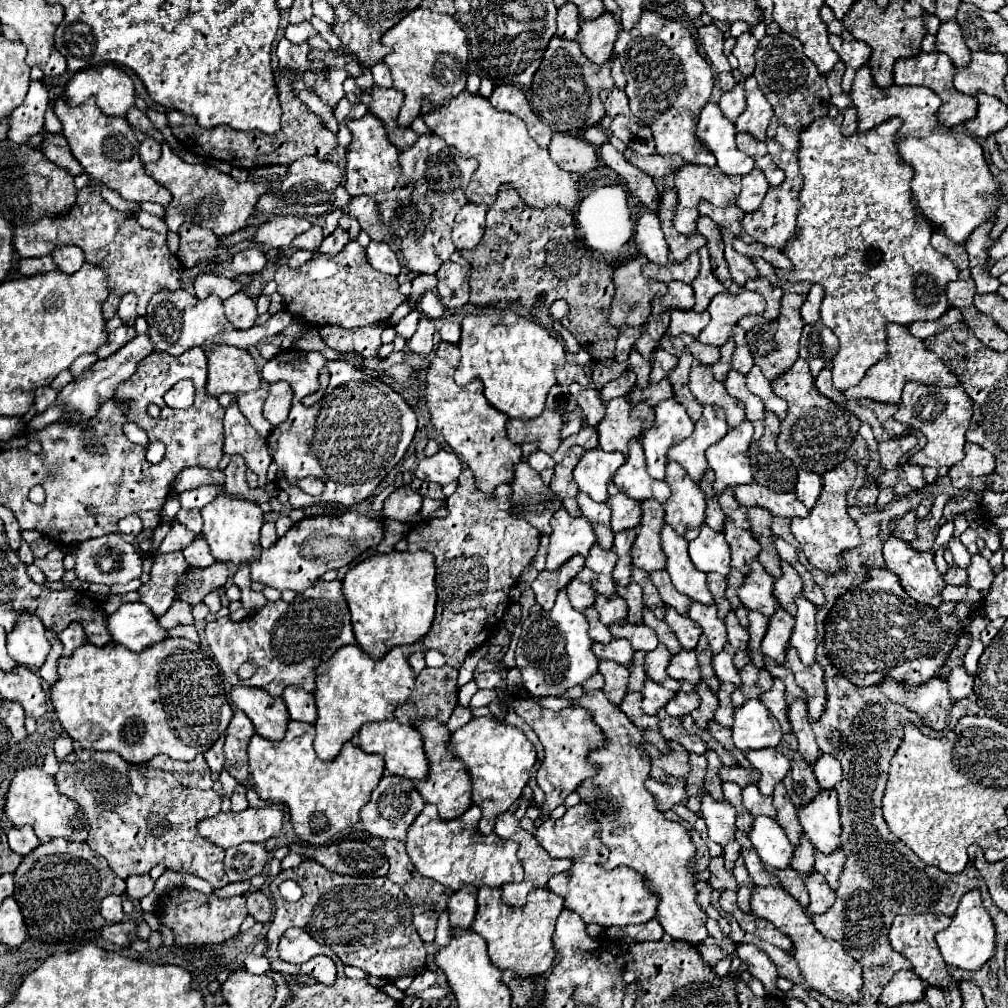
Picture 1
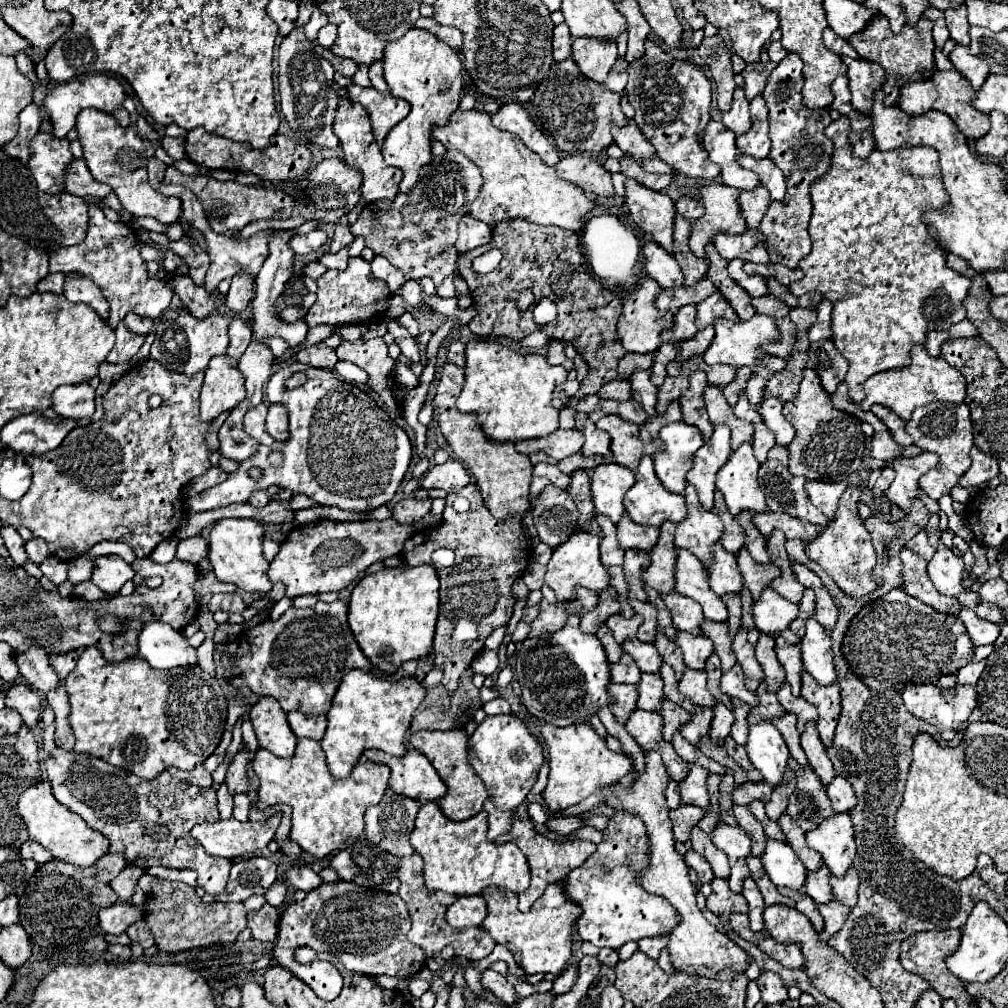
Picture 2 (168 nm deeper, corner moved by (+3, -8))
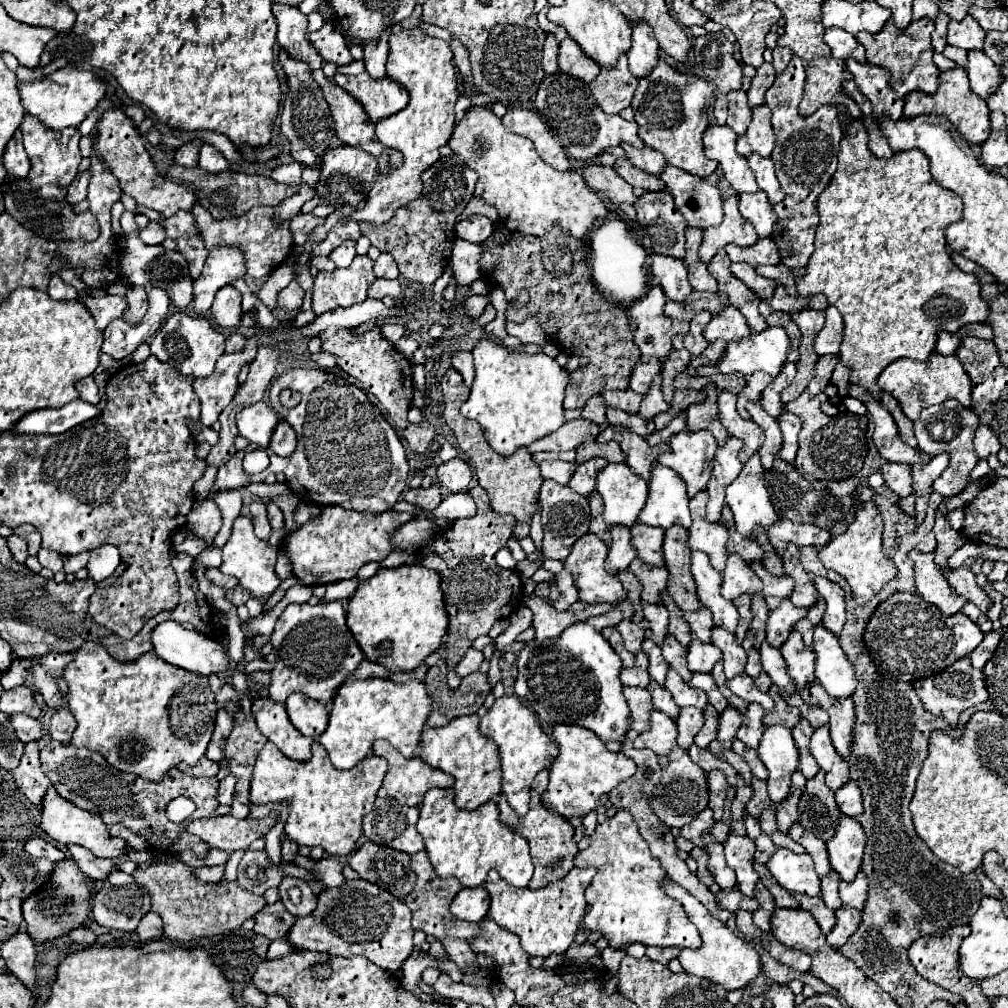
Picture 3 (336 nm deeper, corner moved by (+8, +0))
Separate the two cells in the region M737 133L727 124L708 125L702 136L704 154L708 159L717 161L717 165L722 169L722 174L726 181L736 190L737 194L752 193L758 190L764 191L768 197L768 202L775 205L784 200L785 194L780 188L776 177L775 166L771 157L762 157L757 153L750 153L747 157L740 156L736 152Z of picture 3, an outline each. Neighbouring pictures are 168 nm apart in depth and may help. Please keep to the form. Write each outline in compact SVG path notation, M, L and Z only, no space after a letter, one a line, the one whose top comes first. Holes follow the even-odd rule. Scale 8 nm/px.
M727 124L708 125L702 136L704 154L717 161L726 181L737 194L759 190L756 178L744 156L736 152L737 133Z
M750 153L746 159L755 175L759 190L766 193L768 202L775 205L783 201L785 194L782 188L780 188L771 157L762 157L761 155L757 155L757 153Z

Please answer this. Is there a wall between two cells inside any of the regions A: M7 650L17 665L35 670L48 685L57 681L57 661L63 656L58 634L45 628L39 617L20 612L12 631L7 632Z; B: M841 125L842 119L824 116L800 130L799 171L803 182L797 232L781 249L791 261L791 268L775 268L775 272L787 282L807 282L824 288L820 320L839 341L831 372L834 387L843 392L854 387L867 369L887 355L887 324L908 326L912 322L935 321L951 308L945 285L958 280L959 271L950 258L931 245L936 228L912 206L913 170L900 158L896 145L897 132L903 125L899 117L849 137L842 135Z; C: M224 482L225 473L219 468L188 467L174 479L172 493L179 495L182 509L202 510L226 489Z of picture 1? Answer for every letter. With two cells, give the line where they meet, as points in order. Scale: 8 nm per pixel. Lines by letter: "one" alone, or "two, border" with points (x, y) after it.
A: two, border (45, 628), (44, 636), (50, 648), (36, 671)
B: one
C: two, border (222, 485), (205, 484), (184, 490), (178, 494)

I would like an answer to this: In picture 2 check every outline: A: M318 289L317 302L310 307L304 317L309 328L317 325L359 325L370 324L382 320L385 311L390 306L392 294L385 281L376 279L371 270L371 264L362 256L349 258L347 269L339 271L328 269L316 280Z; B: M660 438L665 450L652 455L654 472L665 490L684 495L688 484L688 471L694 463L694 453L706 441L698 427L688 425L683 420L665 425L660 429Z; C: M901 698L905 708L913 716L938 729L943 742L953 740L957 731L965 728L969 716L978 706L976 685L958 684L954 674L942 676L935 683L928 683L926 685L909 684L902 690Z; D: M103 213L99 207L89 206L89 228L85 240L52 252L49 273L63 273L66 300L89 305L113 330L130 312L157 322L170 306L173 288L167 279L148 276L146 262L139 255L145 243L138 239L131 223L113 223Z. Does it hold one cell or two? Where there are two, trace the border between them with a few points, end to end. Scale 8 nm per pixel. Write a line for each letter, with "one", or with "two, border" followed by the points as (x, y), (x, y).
A: one
B: one
C: one
D: two, border (65, 276), (69, 273), (77, 274), (87, 276), (92, 281), (108, 302), (108, 321)

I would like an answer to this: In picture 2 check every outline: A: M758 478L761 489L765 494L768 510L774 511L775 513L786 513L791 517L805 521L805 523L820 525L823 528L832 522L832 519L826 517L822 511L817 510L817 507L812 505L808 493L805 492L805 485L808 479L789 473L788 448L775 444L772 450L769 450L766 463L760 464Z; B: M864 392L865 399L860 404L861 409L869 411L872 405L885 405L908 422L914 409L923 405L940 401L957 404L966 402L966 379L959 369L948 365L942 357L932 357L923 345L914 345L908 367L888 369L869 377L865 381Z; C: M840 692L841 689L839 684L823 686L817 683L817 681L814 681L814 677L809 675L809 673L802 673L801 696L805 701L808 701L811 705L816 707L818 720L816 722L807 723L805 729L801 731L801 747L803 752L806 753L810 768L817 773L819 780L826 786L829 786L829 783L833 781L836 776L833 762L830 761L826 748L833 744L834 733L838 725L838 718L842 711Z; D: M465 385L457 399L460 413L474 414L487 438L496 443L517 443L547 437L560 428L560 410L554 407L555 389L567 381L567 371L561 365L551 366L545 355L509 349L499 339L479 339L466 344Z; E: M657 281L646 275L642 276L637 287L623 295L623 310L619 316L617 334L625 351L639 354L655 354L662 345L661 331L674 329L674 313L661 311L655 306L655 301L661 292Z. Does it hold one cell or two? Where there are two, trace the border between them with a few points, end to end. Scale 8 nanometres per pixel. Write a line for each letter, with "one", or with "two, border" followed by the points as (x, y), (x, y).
A: one
B: one
C: two, border (816, 722), (816, 731), (821, 742), (826, 747)
D: one
E: one

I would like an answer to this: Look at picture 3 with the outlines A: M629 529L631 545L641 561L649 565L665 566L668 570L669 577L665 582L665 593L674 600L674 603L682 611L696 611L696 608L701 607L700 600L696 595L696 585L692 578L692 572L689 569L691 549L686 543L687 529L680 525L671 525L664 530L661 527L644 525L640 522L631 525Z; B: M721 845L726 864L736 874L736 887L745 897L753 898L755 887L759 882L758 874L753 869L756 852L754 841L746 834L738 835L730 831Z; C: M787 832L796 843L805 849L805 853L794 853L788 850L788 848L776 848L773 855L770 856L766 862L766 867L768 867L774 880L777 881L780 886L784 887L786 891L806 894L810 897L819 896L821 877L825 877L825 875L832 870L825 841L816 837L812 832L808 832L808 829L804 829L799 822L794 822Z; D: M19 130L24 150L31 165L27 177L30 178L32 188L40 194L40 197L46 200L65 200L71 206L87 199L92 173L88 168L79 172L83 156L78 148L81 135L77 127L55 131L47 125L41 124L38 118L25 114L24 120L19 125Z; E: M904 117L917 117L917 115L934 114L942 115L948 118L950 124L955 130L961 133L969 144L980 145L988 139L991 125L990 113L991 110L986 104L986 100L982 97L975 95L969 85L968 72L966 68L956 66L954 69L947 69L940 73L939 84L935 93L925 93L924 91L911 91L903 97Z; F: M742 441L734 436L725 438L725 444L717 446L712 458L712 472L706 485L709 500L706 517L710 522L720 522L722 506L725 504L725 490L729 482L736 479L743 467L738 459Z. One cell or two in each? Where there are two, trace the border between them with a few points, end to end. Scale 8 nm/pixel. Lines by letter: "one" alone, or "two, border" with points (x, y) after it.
A: two, border (665, 530), (660, 545), (665, 565)
B: one
C: two, border (805, 853), (810, 857), (814, 870), (820, 878)
D: two, border (79, 172), (67, 185), (65, 199)
E: one
F: one

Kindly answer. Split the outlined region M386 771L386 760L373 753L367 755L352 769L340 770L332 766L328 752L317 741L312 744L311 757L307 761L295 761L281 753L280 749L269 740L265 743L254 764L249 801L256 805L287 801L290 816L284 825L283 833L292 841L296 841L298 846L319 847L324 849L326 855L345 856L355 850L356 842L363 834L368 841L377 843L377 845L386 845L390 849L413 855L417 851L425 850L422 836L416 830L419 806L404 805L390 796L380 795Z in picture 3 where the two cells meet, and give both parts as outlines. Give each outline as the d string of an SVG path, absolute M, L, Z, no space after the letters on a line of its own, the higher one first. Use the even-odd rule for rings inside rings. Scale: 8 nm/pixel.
M269 740L265 743L254 764L249 801L256 805L287 801L290 816L284 825L283 833L286 837L296 841L298 846L305 845L310 848L324 849L325 854L329 856L345 856L355 850L356 842L363 834L363 818L371 813L374 800L380 795L386 771L386 760L373 753L367 755L352 769L340 770L332 766L328 752L317 741L312 744L311 757L307 761L295 761L281 753L280 749Z
M378 795L370 814L363 818L362 831L368 841L413 855L425 850L416 830L419 806L408 806L390 796Z

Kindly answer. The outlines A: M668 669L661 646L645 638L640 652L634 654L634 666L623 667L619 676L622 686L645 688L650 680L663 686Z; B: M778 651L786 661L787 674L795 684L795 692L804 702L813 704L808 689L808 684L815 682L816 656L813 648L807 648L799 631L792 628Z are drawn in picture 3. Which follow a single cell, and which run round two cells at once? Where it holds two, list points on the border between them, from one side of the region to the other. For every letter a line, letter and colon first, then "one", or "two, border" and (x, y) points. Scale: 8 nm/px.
A: two, border (640, 650), (648, 659), (646, 669), (651, 679)
B: one

